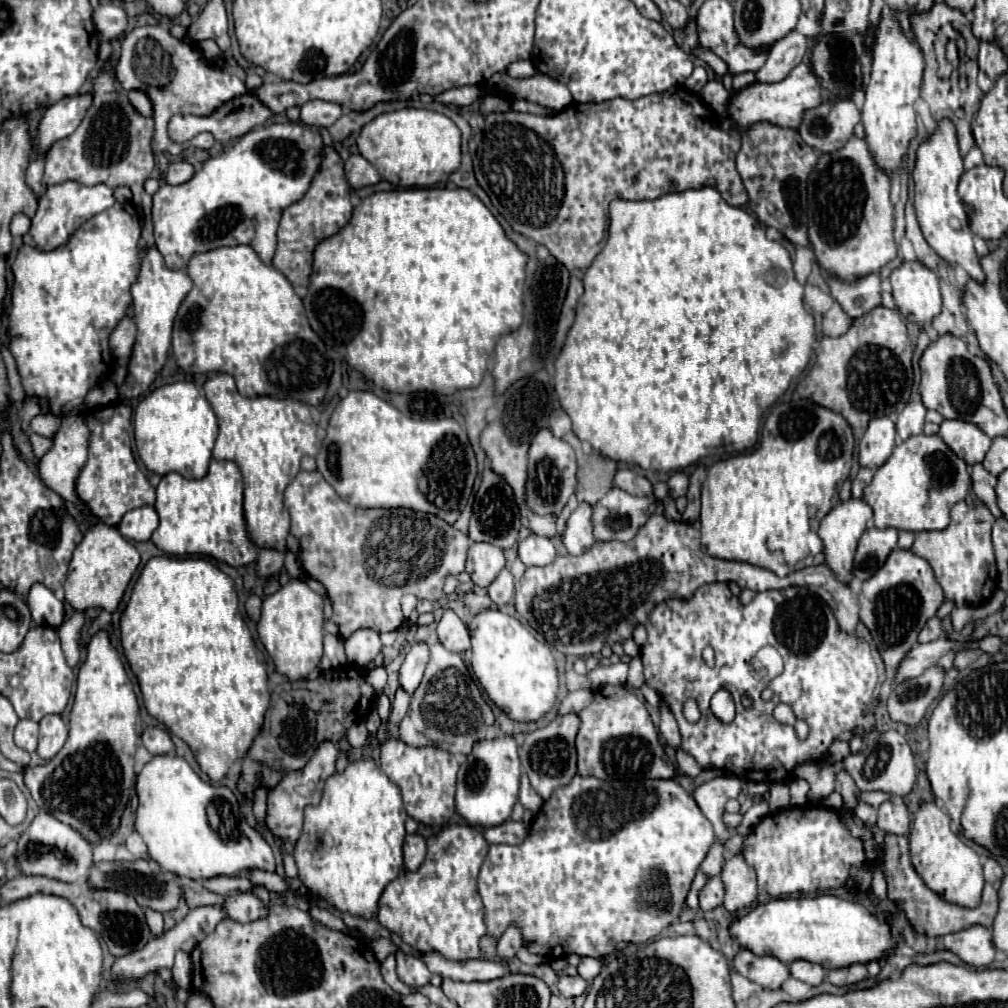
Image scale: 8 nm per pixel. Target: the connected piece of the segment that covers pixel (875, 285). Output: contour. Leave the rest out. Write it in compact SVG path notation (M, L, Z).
M874 273L854 281L842 281L834 275L828 275L828 285L834 299L850 317L862 317L880 305L880 277Z

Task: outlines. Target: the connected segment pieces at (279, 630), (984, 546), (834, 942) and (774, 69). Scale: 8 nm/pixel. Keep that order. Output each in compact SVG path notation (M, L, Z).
M290 579L280 591L264 599L262 617L258 621L258 637L268 655L274 659L278 673L288 677L290 681L296 681L308 677L320 665L322 621L324 599L300 579Z
M960 501L958 505L952 507L952 519L946 529L916 533L912 551L930 563L938 583L944 589L946 599L956 601L956 607L964 607L966 597L990 599L996 587L998 571L990 539L992 525L994 525L994 515L988 511L986 505L970 509L964 501Z
M834 895L772 899L734 921L730 925L730 935L756 955L772 955L782 963L806 959L826 965L826 969L878 961L894 949L888 923L868 913L860 903L844 901Z
M794 29L782 41L776 41L770 47L770 55L760 71L756 71L756 81L776 83L782 81L798 63L802 63L808 47L808 39Z

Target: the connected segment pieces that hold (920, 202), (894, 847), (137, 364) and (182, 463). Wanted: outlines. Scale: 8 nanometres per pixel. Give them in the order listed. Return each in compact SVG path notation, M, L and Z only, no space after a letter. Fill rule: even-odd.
M938 121L932 135L926 137L924 143L916 149L916 163L912 171L914 179L914 211L920 223L920 229L928 241L928 245L950 265L960 265L968 271L968 275L976 281L984 281L984 273L980 267L980 257L974 251L972 231L968 225L968 211L962 205L962 199L956 193L960 175L964 173L962 155L958 151L956 129L952 121Z
M888 833L884 837L882 855L874 861L874 869L880 869L884 873L884 877L886 877L886 881L888 881L888 899L894 901L896 907L906 915L906 919L910 921L910 925L914 927L914 931L924 933L926 937L940 937L940 935L946 935L946 933L962 931L962 929L972 927L972 925L992 927L992 921L994 921L994 917L998 913L998 893L996 893L996 889L994 889L992 883L984 885L982 901L974 909L948 903L938 893L934 893L932 889L928 889L924 885L924 881L920 879L920 875L914 871L912 863L910 863L908 839L906 837L898 837L898 835Z
M156 245L146 249L138 279L130 289L132 297L134 297L134 317L136 317L138 335L136 335L136 343L134 343L134 355L128 365L128 377L120 387L120 397L126 397L126 399L138 397L156 379L158 371L166 363L176 311L178 311L182 299L186 297L186 293L192 289L192 285L194 283L190 281L186 271L174 271L174 269L166 267Z
M178 381L158 387L138 403L134 413L138 455L158 475L176 471L186 479L202 479L208 473L216 435L218 421L204 395L204 384L200 387L192 381Z

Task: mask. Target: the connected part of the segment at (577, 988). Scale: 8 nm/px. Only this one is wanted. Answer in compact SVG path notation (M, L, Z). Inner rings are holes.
M566 975L566 977L562 977L558 981L556 987L558 987L558 991L560 991L562 997L576 997L576 995L582 995L586 991L588 983L580 975L574 975L574 977Z

